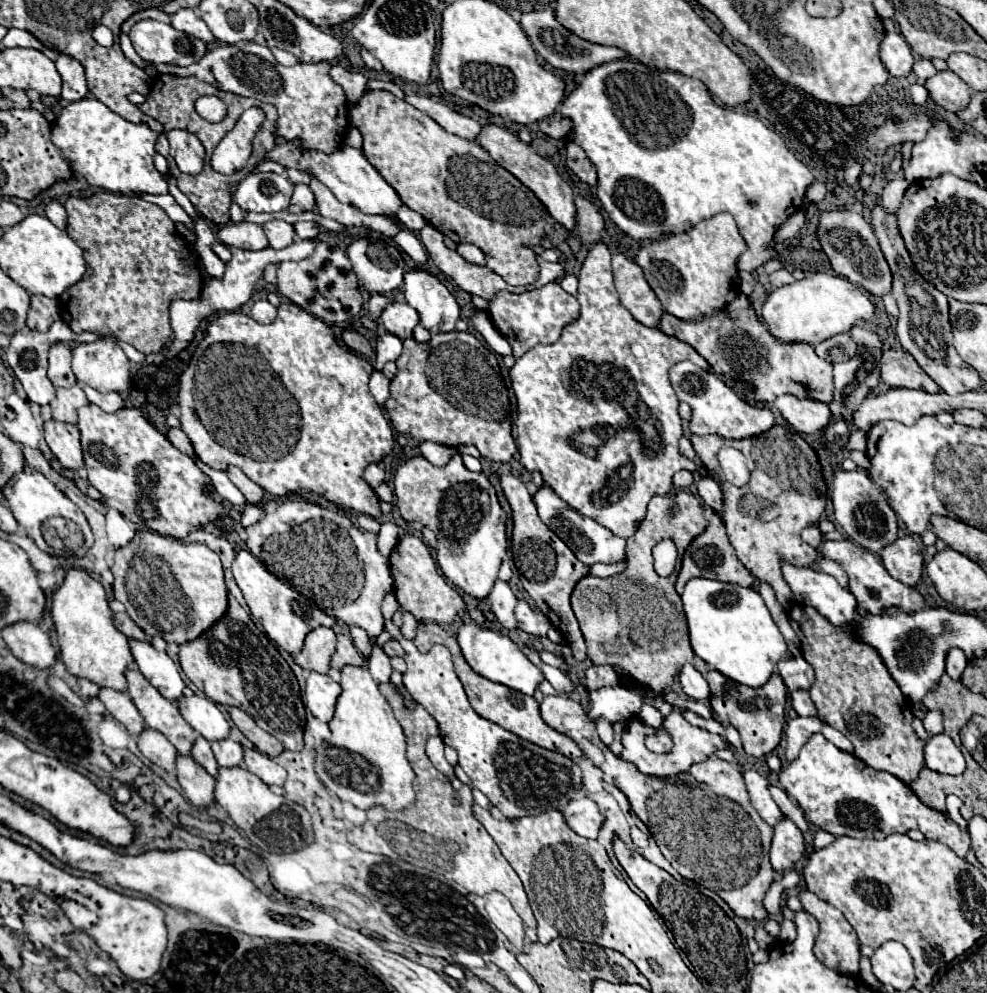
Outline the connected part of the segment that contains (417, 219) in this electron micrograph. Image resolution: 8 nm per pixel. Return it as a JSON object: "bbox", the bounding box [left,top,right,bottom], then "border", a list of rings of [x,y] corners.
{"bbox":[397,207,427,231],"border":[[[401,207],[401,211],[397,213],[397,219],[403,223],[403,227],[407,227],[409,231],[421,231],[425,225],[427,225],[427,221],[419,215],[419,213],[415,213],[415,211],[411,211],[409,207]]]}

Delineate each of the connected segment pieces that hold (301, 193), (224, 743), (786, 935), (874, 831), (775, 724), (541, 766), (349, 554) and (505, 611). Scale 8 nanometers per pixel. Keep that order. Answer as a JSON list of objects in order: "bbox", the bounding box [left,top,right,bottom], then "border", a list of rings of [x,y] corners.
[{"bbox":[289,185,315,213],"border":[[[295,185],[295,191],[291,195],[289,213],[303,213],[315,209],[315,197],[309,189],[309,185]]]},{"bbox":[211,739,243,767],"border":[[[221,739],[217,743],[211,743],[211,751],[221,767],[243,765],[243,749],[233,739]]]},{"bbox":[779,921,795,943],"border":[[[779,921],[779,925],[781,925],[781,935],[779,935],[779,939],[781,941],[787,941],[787,943],[791,943],[793,939],[795,939],[795,925],[793,925],[793,921]]]},{"bbox":[779,733,971,857],"border":[[[815,733],[803,745],[799,757],[781,769],[779,783],[787,795],[797,799],[811,823],[833,833],[835,837],[847,835],[859,839],[885,839],[891,833],[907,833],[909,829],[917,829],[925,835],[925,839],[945,843],[959,857],[965,857],[971,849],[969,833],[945,813],[923,805],[907,783],[887,771],[871,769],[855,755],[837,749],[821,733]]]},{"bbox":[705,669,787,757],"border":[[[709,669],[705,673],[705,679],[711,689],[709,701],[711,701],[713,713],[717,715],[717,719],[721,723],[725,723],[725,725],[729,723],[739,731],[745,753],[751,757],[763,757],[763,755],[771,753],[781,741],[783,723],[785,723],[787,689],[785,689],[783,679],[779,675],[773,675],[763,687],[757,687],[757,689],[733,683],[731,679],[725,679],[725,675],[721,675],[715,669]]]},{"bbox":[401,639,581,817],"border":[[[403,639],[401,645],[407,663],[407,671],[403,673],[405,689],[437,721],[443,743],[457,751],[459,765],[473,787],[485,793],[505,817],[527,817],[561,809],[579,793],[581,771],[577,763],[505,731],[471,709],[447,647],[433,645],[427,653],[419,653],[411,641]]]},{"bbox":[245,501,393,683],"border":[[[285,501],[285,503],[277,505],[271,513],[265,513],[265,517],[259,523],[247,527],[245,531],[247,531],[245,545],[247,545],[249,553],[253,557],[257,557],[269,569],[269,573],[273,573],[277,579],[293,585],[295,591],[299,591],[301,595],[315,601],[321,611],[325,611],[331,617],[337,617],[347,627],[355,625],[355,627],[361,627],[367,631],[367,635],[373,643],[369,671],[377,683],[389,683],[389,675],[391,675],[389,657],[383,653],[383,649],[379,645],[375,645],[375,637],[385,629],[381,601],[383,601],[385,593],[393,591],[393,575],[389,571],[389,559],[377,551],[377,535],[357,529],[345,513],[329,511],[329,509],[323,509],[323,507],[319,507],[315,503],[307,503],[307,501]]]},{"bbox":[489,581,517,631],"border":[[[497,581],[491,595],[489,595],[489,603],[491,609],[497,617],[497,621],[507,629],[507,631],[515,631],[517,629],[517,619],[515,619],[515,605],[517,605],[517,597],[511,591],[511,587],[505,581]]]}]

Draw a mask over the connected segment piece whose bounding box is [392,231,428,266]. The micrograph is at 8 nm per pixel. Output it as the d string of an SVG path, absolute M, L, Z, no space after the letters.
M399 231L392 239L404 252L406 252L418 266L423 266L428 260L427 252L421 241L407 231Z

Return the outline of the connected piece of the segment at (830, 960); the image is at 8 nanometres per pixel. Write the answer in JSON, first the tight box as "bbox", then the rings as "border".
{"bbox":[799,890,861,977],"border":[[[809,890],[800,892],[799,898],[806,912],[813,915],[819,923],[820,930],[813,948],[815,956],[825,963],[825,967],[829,967],[837,973],[857,977],[861,953],[859,953],[859,943],[857,943],[857,935],[855,935],[853,927],[847,923],[847,919],[841,915],[841,911],[837,911],[835,907],[831,907]]]}

